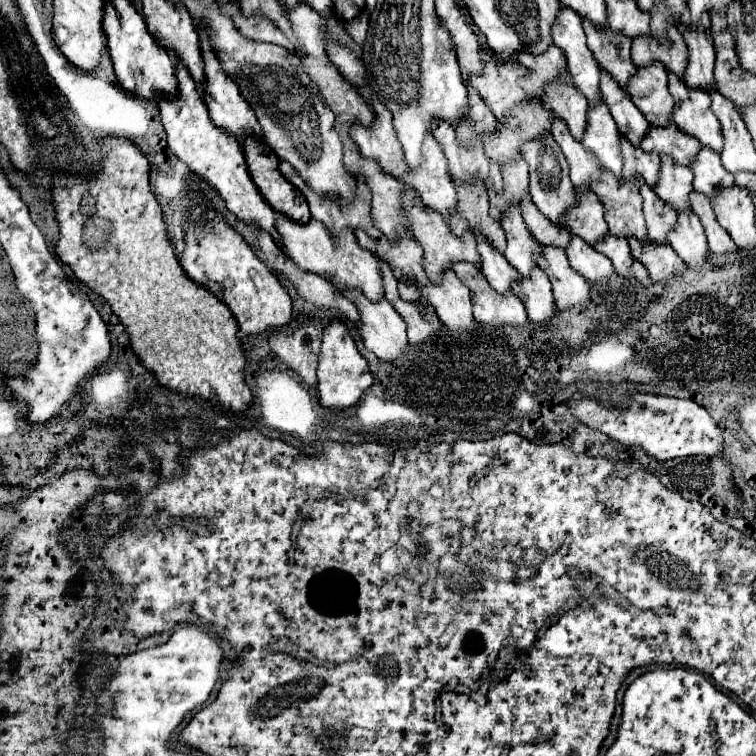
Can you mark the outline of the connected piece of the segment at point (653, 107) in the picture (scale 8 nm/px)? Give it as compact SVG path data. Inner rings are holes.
M652 61L652 63L644 65L642 69L638 67L636 75L628 83L628 93L630 93L632 101L634 101L634 105L644 113L644 117L648 117L648 121L652 125L668 125L670 123L674 101L672 101L672 95L668 91L668 75L666 75L666 69L664 69L664 65L660 61Z

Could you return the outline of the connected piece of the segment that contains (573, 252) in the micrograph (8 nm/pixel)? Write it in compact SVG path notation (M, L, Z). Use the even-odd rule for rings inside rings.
M570 235L566 255L568 255L570 265L592 283L604 281L614 273L612 261L606 255L598 253L592 245L588 245L584 239L580 239L576 235Z

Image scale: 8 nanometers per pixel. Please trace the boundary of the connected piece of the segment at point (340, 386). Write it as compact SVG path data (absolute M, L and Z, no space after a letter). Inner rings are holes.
M340 319L328 321L322 331L322 349L318 355L318 397L324 407L350 407L360 401L362 393L372 385L368 361L356 349L348 327Z

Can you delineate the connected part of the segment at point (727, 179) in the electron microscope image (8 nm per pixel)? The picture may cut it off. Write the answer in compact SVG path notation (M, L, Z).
M702 147L690 169L694 173L694 189L708 197L712 197L720 187L734 185L734 175L722 167L720 155L712 149Z

